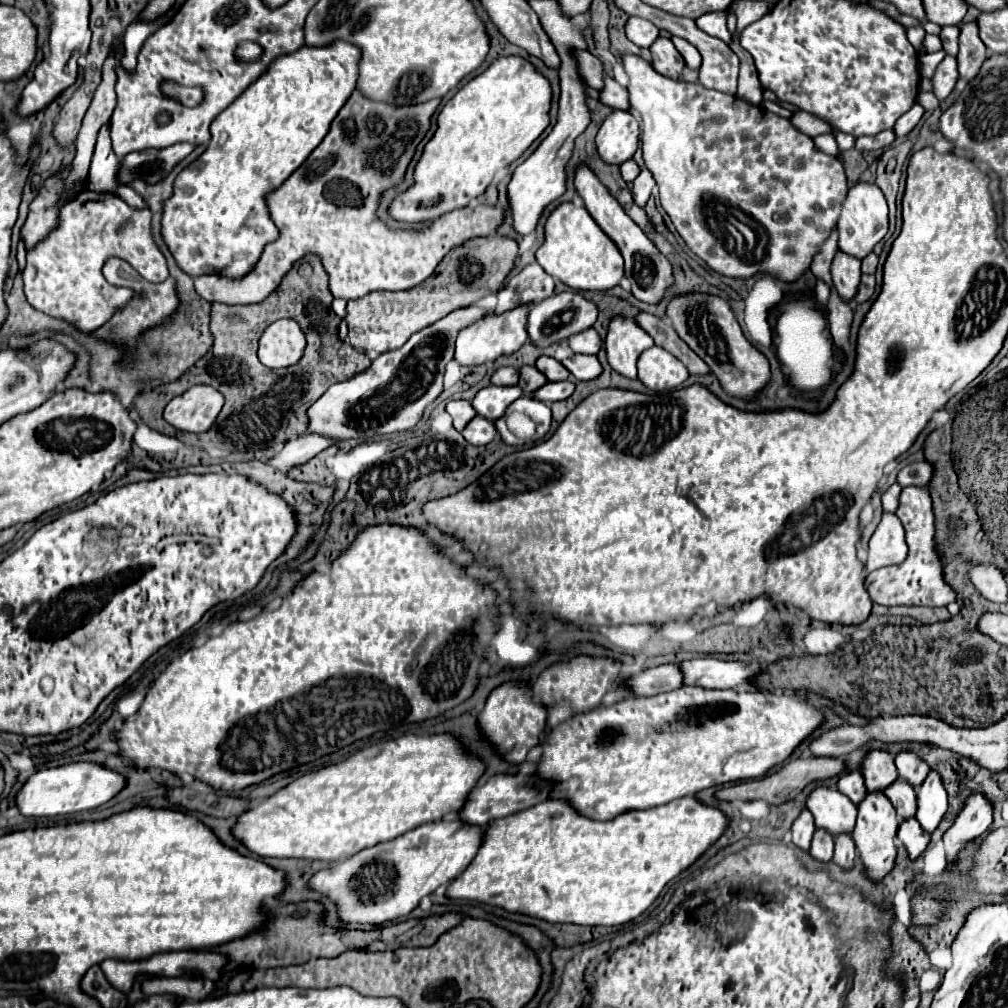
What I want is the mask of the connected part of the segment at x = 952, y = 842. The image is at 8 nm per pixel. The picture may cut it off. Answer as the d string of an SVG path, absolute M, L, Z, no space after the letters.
M983 794L967 796L965 806L955 818L953 826L943 834L943 842L947 848L947 858L955 860L957 852L965 846L965 842L975 840L983 834L993 822L993 804Z

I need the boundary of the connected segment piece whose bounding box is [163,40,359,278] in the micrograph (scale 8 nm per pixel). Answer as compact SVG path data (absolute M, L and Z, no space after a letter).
M335 40L331 48L299 48L293 54L281 56L271 68L243 92L223 114L211 124L209 148L185 168L173 188L173 196L163 204L163 238L187 274L221 274L229 278L245 276L259 260L265 244L279 236L265 206L265 194L283 184L303 160L319 146L329 132L329 126L343 104L349 100L359 78L359 48Z

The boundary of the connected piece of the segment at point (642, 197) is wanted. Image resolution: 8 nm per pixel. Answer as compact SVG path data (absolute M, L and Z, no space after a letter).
M643 168L643 170L641 170L641 174L635 178L635 182L633 182L633 190L631 190L635 204L637 204L637 206L641 206L641 208L645 208L653 188L655 188L655 180L653 180L653 176L649 174L649 170L647 170L647 168Z

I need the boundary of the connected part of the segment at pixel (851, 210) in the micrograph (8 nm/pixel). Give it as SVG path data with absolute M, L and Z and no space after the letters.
M859 182L857 186L853 186L843 202L843 210L841 210L841 218L837 224L839 230L839 250L855 256L859 260L863 260L869 252L873 252L875 244L885 236L887 232L887 202L883 192L875 186L875 184L863 184Z

